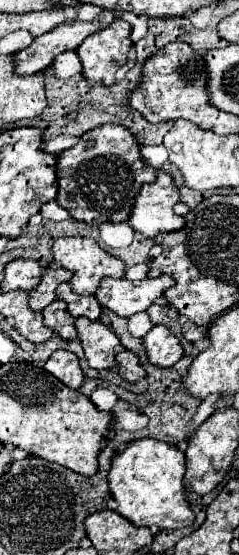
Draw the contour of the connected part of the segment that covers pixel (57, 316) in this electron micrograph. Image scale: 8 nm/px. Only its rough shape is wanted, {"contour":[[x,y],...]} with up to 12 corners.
{"contour":[[63,300],[43,310],[45,326],[63,340],[75,340],[75,318]]}

